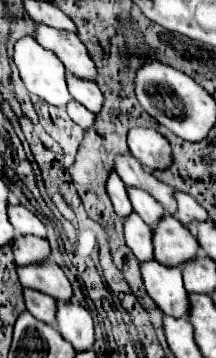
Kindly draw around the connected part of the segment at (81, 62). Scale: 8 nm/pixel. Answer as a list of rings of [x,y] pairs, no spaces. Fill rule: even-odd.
[[[35,23],[33,37],[41,47],[53,51],[69,73],[73,73],[81,79],[95,79],[95,75],[97,75],[95,65],[91,61],[91,57],[87,55],[85,45],[79,41],[79,37],[73,31],[53,29],[43,23]]]

